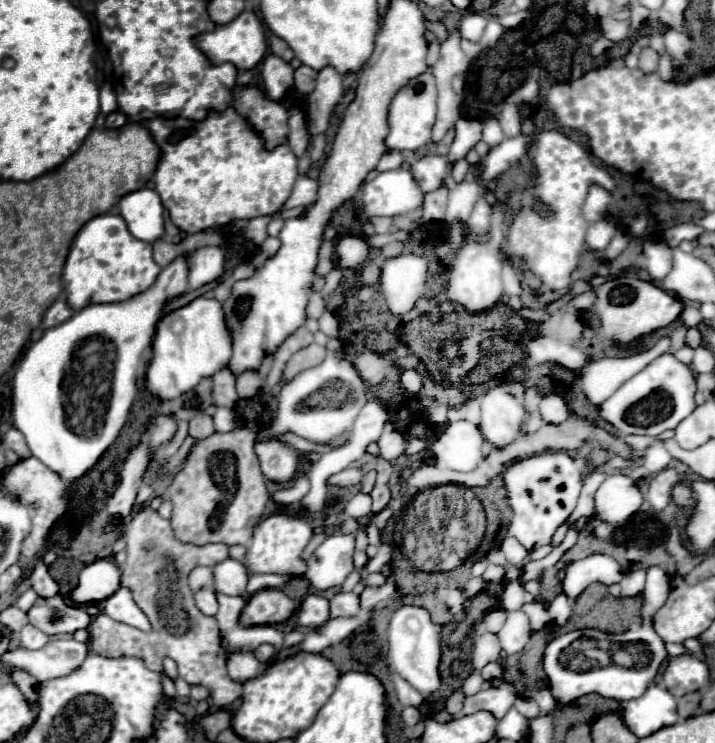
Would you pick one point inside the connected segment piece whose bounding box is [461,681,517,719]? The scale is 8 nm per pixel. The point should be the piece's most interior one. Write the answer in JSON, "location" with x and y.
{"location":[498,700]}

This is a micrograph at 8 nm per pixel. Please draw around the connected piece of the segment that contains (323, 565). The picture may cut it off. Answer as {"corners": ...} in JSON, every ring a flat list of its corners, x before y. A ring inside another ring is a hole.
{"corners":[[331,535,327,537,307,561,309,569,301,575,319,589,331,589,343,585,347,575,355,569,353,565,355,535]]}

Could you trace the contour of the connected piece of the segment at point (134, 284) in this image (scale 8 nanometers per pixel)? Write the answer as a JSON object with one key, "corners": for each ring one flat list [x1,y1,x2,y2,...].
{"corners":[[105,213,87,221,71,245,63,267,67,303,73,311,81,311,93,303,127,301,149,289,159,273,161,267,153,261,151,243,133,237,121,215]]}

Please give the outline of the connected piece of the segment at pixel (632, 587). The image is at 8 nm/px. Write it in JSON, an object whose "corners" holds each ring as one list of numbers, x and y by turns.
{"corners":[[643,569,629,571,619,585,621,585,621,595,623,597,637,597,637,595,641,595,643,593,643,585,645,585,645,571]]}

